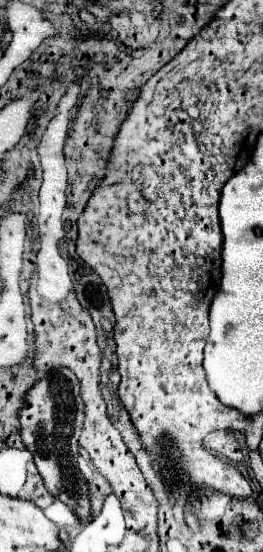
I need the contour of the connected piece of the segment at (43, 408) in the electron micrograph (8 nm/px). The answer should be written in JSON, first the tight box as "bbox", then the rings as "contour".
{"bbox":[19,368,89,516],"contour":[[[69,368],[51,370],[43,378],[39,378],[27,392],[25,402],[19,412],[21,420],[21,438],[25,448],[33,454],[35,466],[45,480],[49,492],[61,498],[77,516],[89,516],[89,496],[87,482],[79,476],[77,440],[81,436],[83,420],[85,420],[85,404],[79,392],[79,380]]]}

